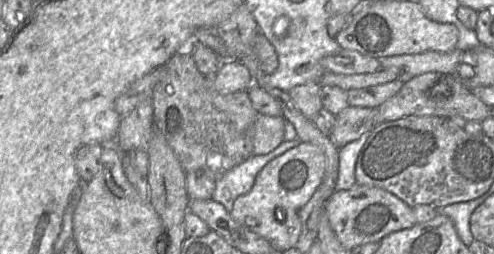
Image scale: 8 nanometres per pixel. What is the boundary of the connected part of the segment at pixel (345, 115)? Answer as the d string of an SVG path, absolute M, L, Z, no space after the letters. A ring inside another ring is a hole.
M348 106L335 116L330 138L338 148L358 139L378 125L377 108Z

